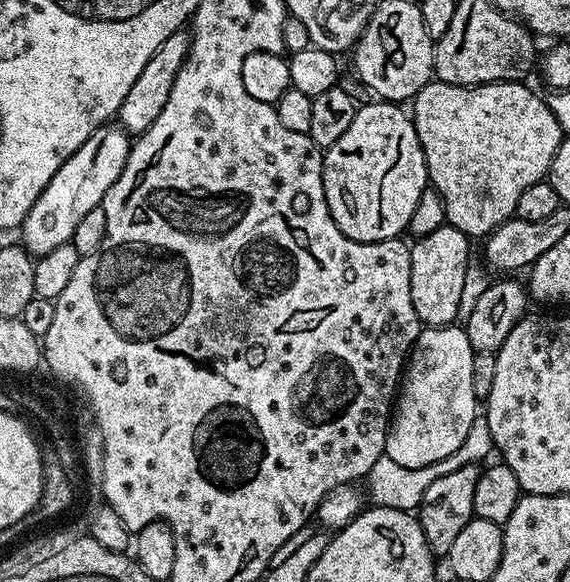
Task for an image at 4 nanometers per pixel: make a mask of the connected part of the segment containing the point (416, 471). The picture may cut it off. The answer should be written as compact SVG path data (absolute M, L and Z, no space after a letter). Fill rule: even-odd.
M477 414L473 420L473 424L469 428L469 437L465 438L465 443L457 448L457 452L447 456L444 460L439 460L434 464L429 464L425 468L406 468L401 464L394 463L385 454L378 458L373 464L373 468L367 474L365 485L368 499L377 506L389 507L394 510L406 510L408 512L418 509L421 500L424 498L426 489L434 481L441 479L442 476L449 476L457 469L467 467L469 465L482 463L490 453L494 451L492 444L492 433L489 431L489 422L485 414Z

